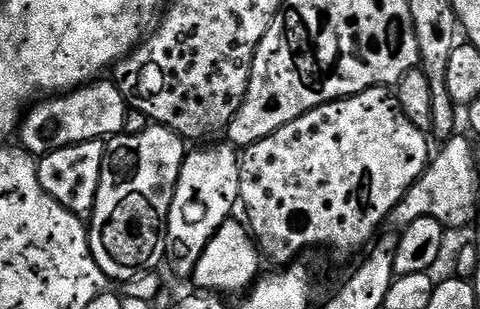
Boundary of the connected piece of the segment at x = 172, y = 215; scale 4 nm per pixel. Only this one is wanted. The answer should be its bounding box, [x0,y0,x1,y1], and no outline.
[164,141,241,280]

